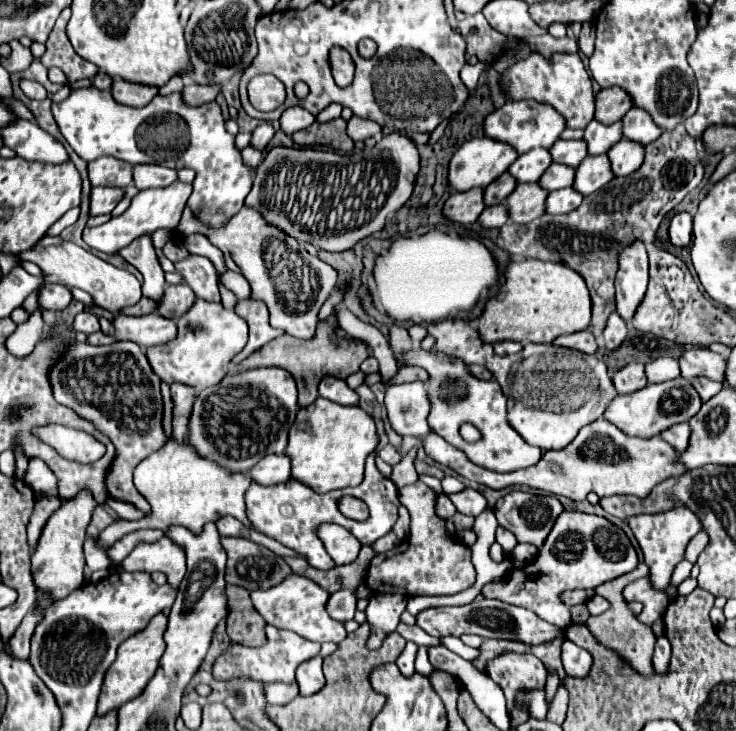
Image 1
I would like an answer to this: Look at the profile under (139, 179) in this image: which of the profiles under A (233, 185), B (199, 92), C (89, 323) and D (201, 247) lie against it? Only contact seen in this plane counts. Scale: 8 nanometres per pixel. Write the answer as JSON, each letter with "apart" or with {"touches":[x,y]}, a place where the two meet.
{"A":{"touches":[157,164]},"B":"apart","C":"apart","D":"apart"}

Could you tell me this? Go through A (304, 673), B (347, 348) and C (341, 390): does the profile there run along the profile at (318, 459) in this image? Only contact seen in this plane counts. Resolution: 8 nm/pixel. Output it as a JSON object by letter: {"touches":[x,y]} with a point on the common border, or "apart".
{"A":"apart","B":{"touches":[310,404]},"C":{"touches":[338,403]}}

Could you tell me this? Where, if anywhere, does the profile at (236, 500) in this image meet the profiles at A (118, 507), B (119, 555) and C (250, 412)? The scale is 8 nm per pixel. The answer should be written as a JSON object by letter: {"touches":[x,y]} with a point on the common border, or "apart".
{"A":{"touches":[132,520]},"B":{"touches":[131,532]},"C":{"touches":[207,457]}}

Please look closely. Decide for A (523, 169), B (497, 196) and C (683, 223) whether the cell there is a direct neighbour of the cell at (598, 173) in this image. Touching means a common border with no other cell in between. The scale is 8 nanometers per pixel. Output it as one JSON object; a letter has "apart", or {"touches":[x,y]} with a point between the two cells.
{"A":"apart","B":"apart","C":"apart"}

